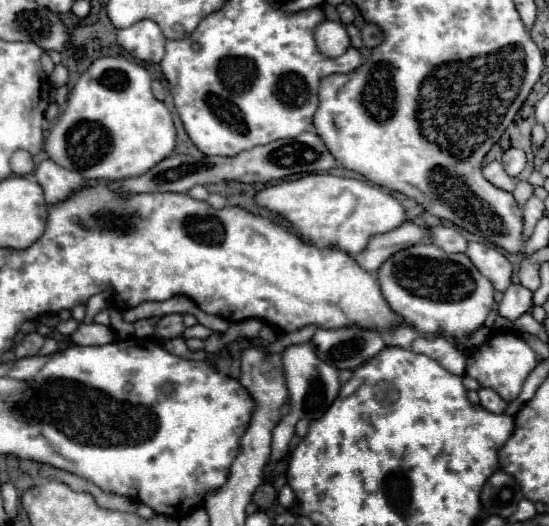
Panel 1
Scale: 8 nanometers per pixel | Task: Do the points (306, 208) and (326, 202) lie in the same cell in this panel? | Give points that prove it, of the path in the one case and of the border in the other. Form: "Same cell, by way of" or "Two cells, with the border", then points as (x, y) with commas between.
Same cell, by way of (315, 204)

